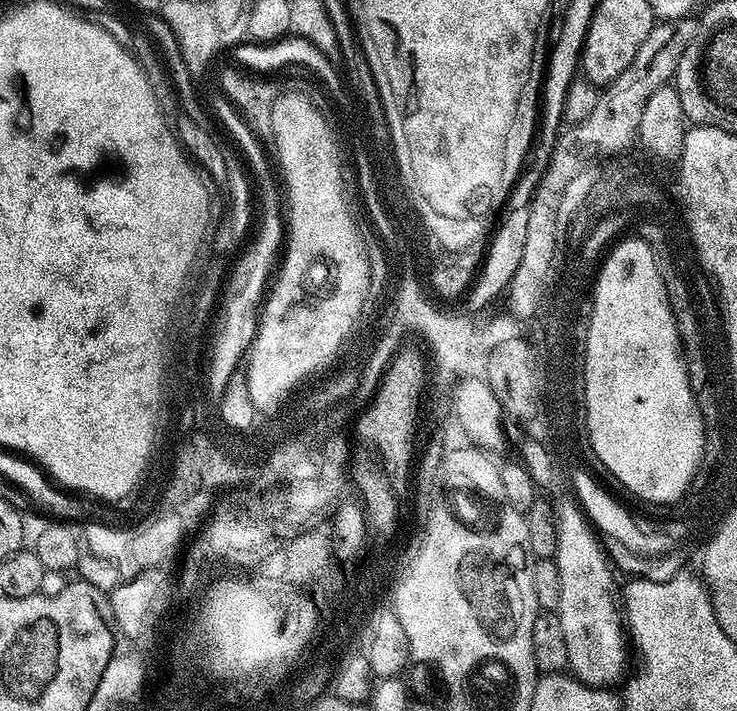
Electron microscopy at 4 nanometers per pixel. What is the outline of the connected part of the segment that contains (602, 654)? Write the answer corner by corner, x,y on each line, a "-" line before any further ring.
557,499
554,504
558,526
558,546
554,559
558,566
558,582
562,582
558,615
562,630
566,633
568,668
571,675
588,687
607,689
619,682
628,664
628,648
630,652
626,624
618,603
618,584
616,588
616,580
612,577
613,565
593,525
583,511
569,500

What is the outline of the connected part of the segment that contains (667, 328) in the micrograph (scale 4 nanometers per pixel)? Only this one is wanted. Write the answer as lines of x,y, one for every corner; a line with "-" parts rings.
621,239
603,257
599,266
586,338
584,397
589,442
600,460
600,468
649,505
653,505
655,500
672,500
673,494
679,494
680,487
688,484
690,466
698,455
702,408
693,399
679,330
667,298
657,253
646,241

